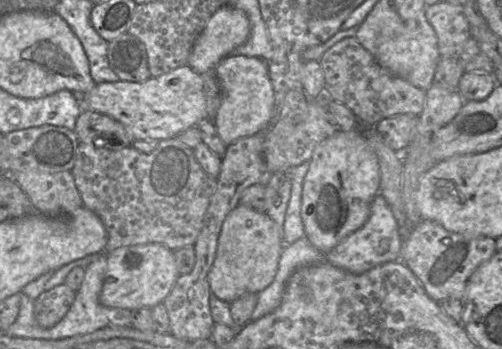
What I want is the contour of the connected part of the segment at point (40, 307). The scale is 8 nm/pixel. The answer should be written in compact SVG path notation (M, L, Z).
M60 284L44 291L34 300L34 315L43 328L51 328L60 322L70 309L76 292L67 284Z

